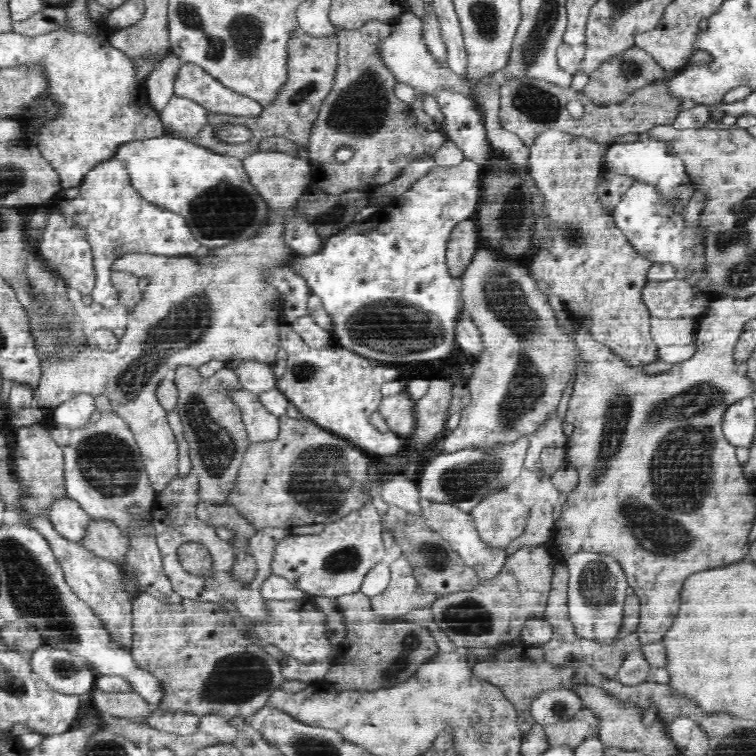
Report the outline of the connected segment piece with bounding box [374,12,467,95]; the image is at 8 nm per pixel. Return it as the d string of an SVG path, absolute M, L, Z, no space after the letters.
M413 13L402 14L392 25L392 30L374 42L374 47L378 51L378 57L382 59L382 64L392 73L392 77L397 82L404 82L413 88L421 88L430 95L434 94L438 86L451 86L467 94L467 86L466 83L462 83L462 79L458 79L450 69L440 69L438 63L434 63L422 38L422 19Z

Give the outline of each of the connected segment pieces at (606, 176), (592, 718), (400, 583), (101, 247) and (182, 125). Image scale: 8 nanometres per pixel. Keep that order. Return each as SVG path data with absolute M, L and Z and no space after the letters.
M604 159L597 181L597 200L600 200L602 209L612 216L614 209L620 204L622 196L636 180L636 177L612 170L612 167Z
M584 709L568 720L552 724L538 723L537 726L542 729L548 746L567 746L574 750L582 742L582 738L599 724L596 716L590 710Z
M401 555L391 564L391 578L388 586L380 594L371 597L372 604L377 612L386 617L398 617L412 608L432 606L438 599L444 597L439 592L424 591L418 585L414 576L414 566Z
M115 158L90 170L79 189L80 193L76 198L62 201L61 206L66 216L74 215L80 226L86 227L88 231L97 274L91 293L96 304L105 308L116 308L120 304L120 292L110 278L110 272L114 269L113 262L118 256L132 252L148 252L186 257L193 256L201 246L187 228L182 216L141 198L139 192L131 187L131 178L125 167Z
M174 94L170 102L160 112L165 126L194 136L207 123L206 109L190 97Z

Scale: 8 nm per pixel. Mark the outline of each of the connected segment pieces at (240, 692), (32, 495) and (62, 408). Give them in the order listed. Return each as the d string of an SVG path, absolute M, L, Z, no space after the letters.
M140 592L132 600L131 604L133 614L132 641L134 642L134 648L130 652L136 663L138 663L138 667L142 667L142 669L158 675L158 679L162 679L162 684L165 686L166 698L158 706L162 707L164 711L183 711L196 716L212 712L224 717L227 721L234 717L242 717L249 720L258 710L269 706L272 690L286 682L281 674L279 660L274 655L268 653L264 647L256 645L253 640L248 639L242 630L234 625L233 619L226 614L220 603L216 601L202 602L201 600L184 599L182 602L176 604L166 604L147 592Z
M29 425L17 430L17 442L14 450L15 470L19 481L27 488L29 497L25 500L25 508L31 514L48 513L50 502L65 494L62 481L62 451L51 440L49 434L40 425Z
M78 392L53 409L53 418L68 428L78 428L86 424L94 412L94 398L89 392Z

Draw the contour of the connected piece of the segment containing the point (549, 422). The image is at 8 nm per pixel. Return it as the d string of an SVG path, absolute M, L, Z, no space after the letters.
M556 408L546 414L546 418L534 428L534 432L529 436L529 444L525 456L524 466L534 472L534 466L540 458L540 453L544 448L556 447L565 448L568 438L564 434L564 420L560 418L560 411Z

